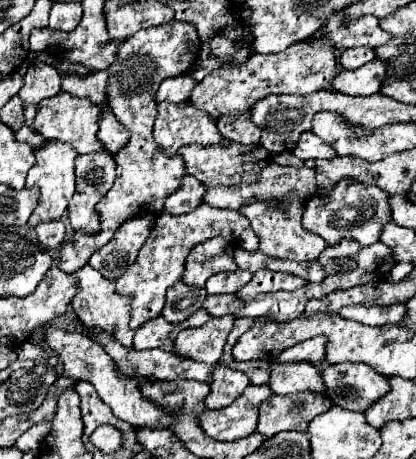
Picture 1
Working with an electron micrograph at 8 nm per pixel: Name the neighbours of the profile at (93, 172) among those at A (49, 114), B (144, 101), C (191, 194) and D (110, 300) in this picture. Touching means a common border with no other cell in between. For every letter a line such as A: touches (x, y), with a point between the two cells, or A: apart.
A: touches (90, 152)
B: touches (98, 202)
C: apart
D: apart

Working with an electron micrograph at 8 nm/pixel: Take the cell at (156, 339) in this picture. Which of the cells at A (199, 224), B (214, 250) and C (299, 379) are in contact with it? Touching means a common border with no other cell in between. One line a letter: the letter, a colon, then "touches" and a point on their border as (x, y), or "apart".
A: touches (146, 321)
B: apart
C: apart

